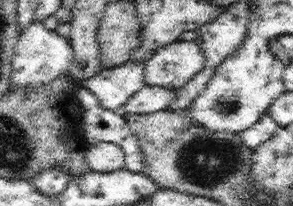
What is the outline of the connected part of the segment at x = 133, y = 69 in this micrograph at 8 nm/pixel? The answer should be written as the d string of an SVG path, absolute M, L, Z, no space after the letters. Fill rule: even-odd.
M131 60L118 67L101 68L81 84L92 92L101 108L111 111L123 107L133 94L148 86L144 80L144 63Z

